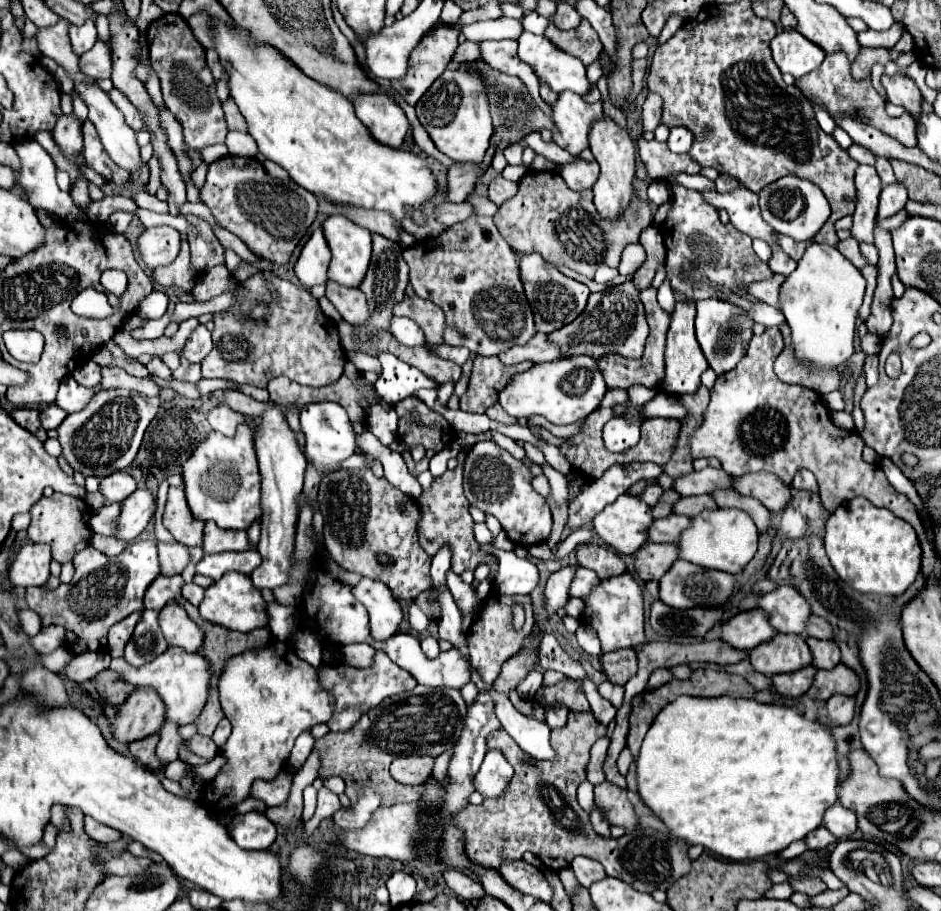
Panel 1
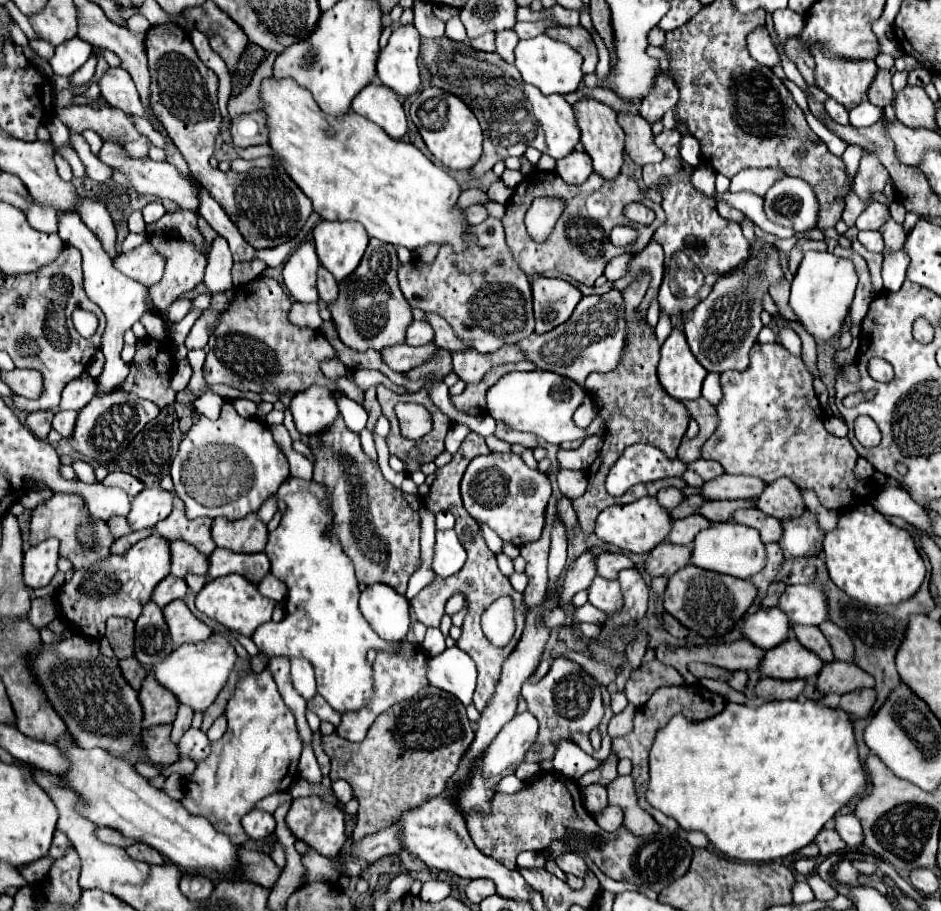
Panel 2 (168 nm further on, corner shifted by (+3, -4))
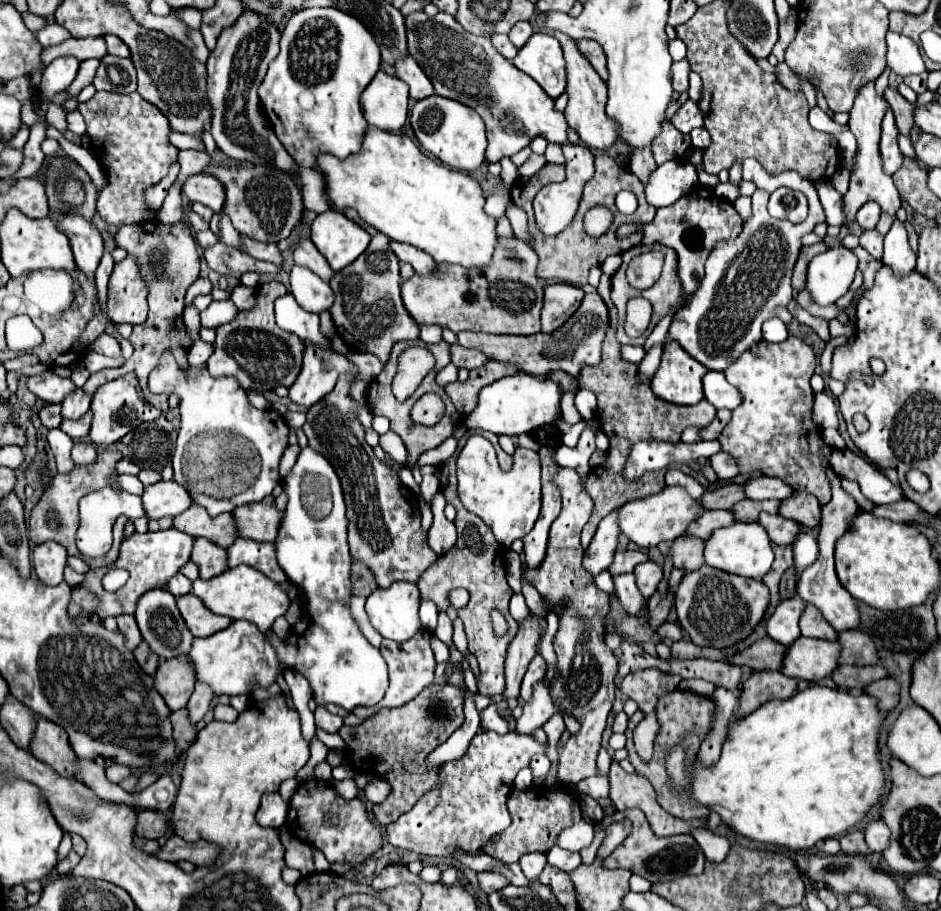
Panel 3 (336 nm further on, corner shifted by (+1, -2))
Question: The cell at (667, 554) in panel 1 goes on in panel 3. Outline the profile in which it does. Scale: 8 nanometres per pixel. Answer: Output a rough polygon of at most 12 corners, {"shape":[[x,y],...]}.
{"shape":[[682,535],[666,555],[674,567],[696,571],[704,565],[704,543]]}

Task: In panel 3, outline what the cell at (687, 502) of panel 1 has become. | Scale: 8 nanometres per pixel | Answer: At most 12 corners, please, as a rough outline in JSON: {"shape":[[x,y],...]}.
{"shape":[[742,499],[730,511],[752,523],[758,513],[778,513],[780,501]]}

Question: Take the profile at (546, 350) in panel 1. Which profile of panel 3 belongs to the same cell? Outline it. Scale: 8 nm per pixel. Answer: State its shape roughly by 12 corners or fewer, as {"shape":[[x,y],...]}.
{"shape":[[452,345],[452,363],[478,369],[490,359],[472,349]]}

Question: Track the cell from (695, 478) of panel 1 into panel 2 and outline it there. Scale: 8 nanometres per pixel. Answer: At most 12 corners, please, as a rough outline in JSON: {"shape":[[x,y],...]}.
{"shape":[[720,475],[702,485],[706,499],[754,499],[766,483]]}

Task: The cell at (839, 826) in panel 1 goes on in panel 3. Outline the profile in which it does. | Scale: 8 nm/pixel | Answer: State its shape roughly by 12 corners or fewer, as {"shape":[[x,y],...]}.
{"shape":[[876,819],[864,827],[868,849],[882,851],[890,829]]}

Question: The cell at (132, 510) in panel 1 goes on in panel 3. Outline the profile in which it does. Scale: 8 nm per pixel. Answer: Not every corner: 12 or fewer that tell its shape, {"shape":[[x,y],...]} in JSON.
{"shape":[[176,481],[142,493],[146,519],[176,517],[192,505]]}

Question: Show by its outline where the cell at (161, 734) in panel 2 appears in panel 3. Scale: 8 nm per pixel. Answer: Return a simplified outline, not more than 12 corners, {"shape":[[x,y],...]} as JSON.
{"shape":[[186,709],[170,715],[176,749],[186,751],[196,739],[196,729]]}

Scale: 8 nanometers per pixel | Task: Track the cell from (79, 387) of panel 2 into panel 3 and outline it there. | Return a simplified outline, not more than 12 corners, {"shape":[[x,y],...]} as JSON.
{"shape":[[82,389],[62,401],[62,417],[78,419],[90,409],[92,397]]}

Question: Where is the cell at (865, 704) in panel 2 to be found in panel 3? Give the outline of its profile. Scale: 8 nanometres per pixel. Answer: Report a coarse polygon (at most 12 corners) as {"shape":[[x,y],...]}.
{"shape":[[892,677],[870,683],[864,693],[878,699],[888,713],[898,705],[898,683]]}

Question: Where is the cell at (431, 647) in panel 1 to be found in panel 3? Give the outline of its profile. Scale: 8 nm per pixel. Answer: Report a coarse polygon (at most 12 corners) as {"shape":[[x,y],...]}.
{"shape":[[432,601],[420,603],[420,621],[426,631],[434,633],[438,611]]}

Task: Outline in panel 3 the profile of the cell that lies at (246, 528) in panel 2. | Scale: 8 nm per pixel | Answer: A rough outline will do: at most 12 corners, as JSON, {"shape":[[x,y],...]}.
{"shape":[[272,495],[234,509],[238,537],[274,543],[282,511]]}

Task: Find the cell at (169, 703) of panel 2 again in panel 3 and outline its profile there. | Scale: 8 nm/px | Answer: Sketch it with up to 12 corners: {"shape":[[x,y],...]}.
{"shape":[[186,657],[160,661],[154,687],[170,707],[182,709],[194,691]]}

